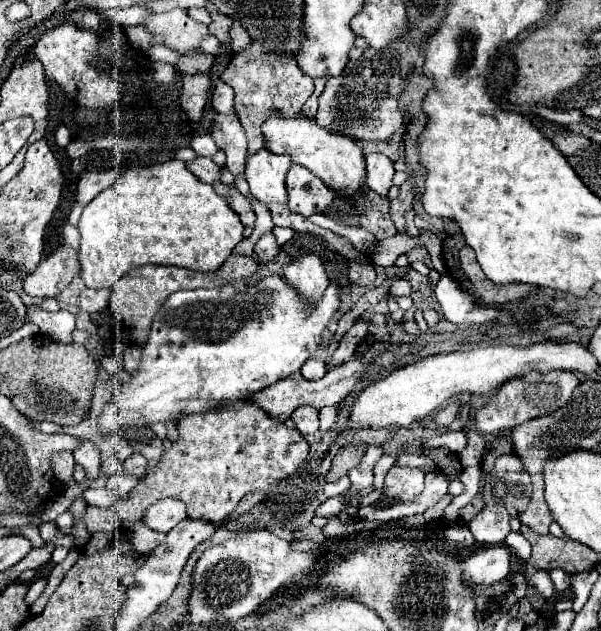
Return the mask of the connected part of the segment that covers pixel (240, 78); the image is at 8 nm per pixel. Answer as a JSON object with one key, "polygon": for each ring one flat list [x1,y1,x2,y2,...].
{"polygon":[[251,42,247,52,233,54,221,80,235,90,235,110,239,114,241,126,249,140,249,154,255,154,265,146,261,126,275,112,283,118,293,118,299,114,301,106,313,92,313,84,307,74,303,74,291,56,277,52,263,52,261,42]]}

